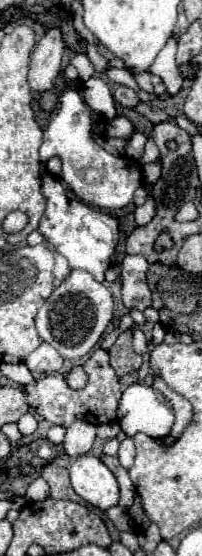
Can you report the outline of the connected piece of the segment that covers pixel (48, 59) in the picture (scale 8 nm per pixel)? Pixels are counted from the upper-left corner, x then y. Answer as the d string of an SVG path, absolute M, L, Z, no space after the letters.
M48 29L46 35L36 43L28 73L28 83L32 91L44 93L54 85L54 79L62 67L64 49L66 45L60 29Z

